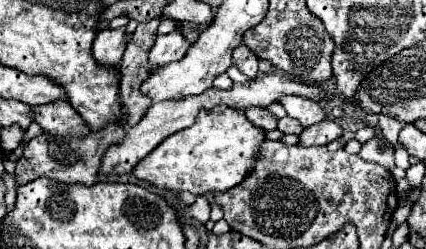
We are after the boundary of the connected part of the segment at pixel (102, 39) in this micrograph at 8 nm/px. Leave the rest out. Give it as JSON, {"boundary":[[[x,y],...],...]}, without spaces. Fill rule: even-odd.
{"boundary":[[[126,26],[122,28],[106,28],[106,32],[98,32],[96,40],[94,40],[94,58],[100,62],[100,64],[118,64],[122,60],[122,54],[124,54],[124,48],[128,44],[128,38],[126,38],[128,30]]]}

